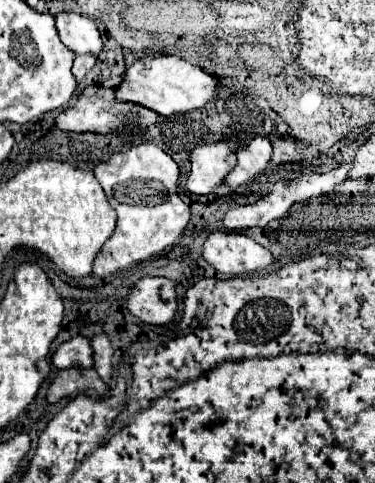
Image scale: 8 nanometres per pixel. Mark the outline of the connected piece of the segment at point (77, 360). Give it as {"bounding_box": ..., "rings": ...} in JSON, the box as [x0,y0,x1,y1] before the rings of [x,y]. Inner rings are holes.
{"bounding_box":[53,337,93,369],"rings":[[[73,337],[65,343],[61,343],[59,349],[53,353],[53,363],[59,369],[71,369],[71,367],[89,369],[89,367],[93,367],[91,341],[87,337]]]}

